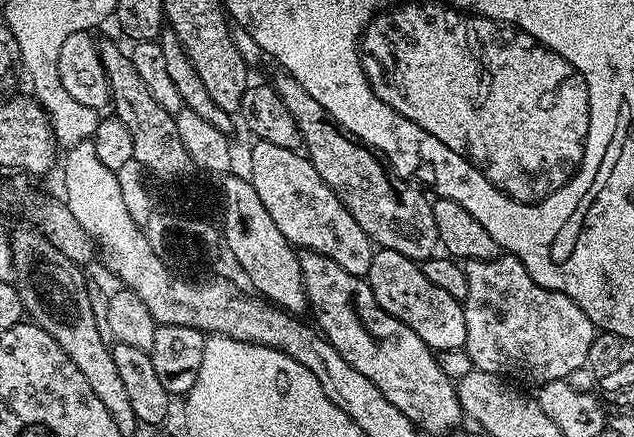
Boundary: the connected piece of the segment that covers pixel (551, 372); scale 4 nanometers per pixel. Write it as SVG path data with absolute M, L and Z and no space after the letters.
M500 253L495 259L465 260L464 270L468 277L468 297L462 312L466 322L466 346L464 350L476 370L505 376L519 384L541 385L557 379L569 380L573 371L587 366L592 341L596 334L594 322L559 291L544 289L528 273L526 266L509 253Z

